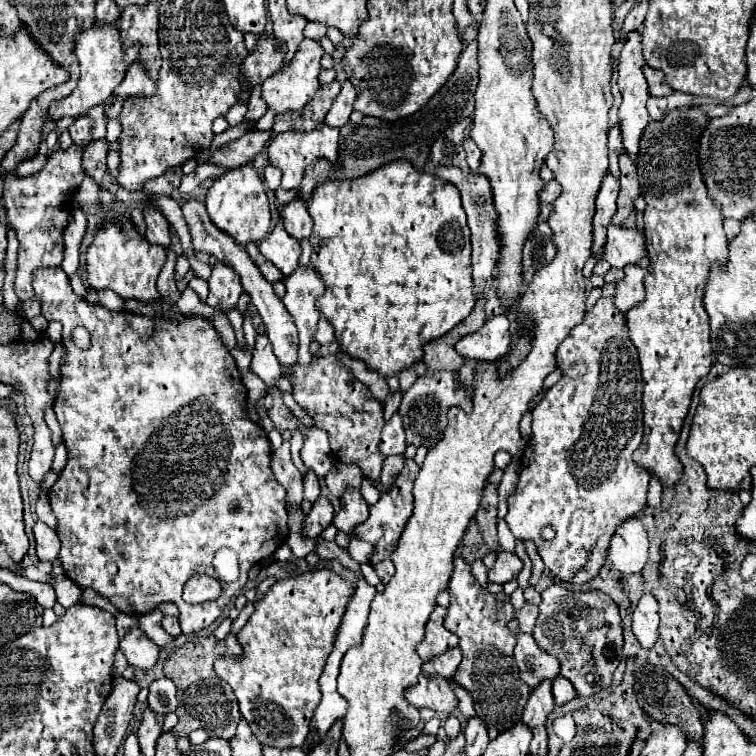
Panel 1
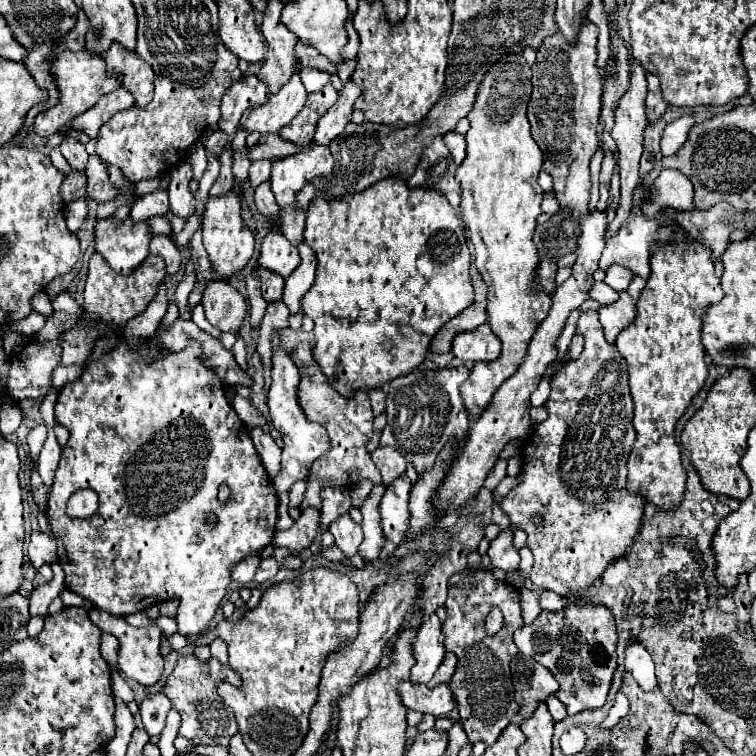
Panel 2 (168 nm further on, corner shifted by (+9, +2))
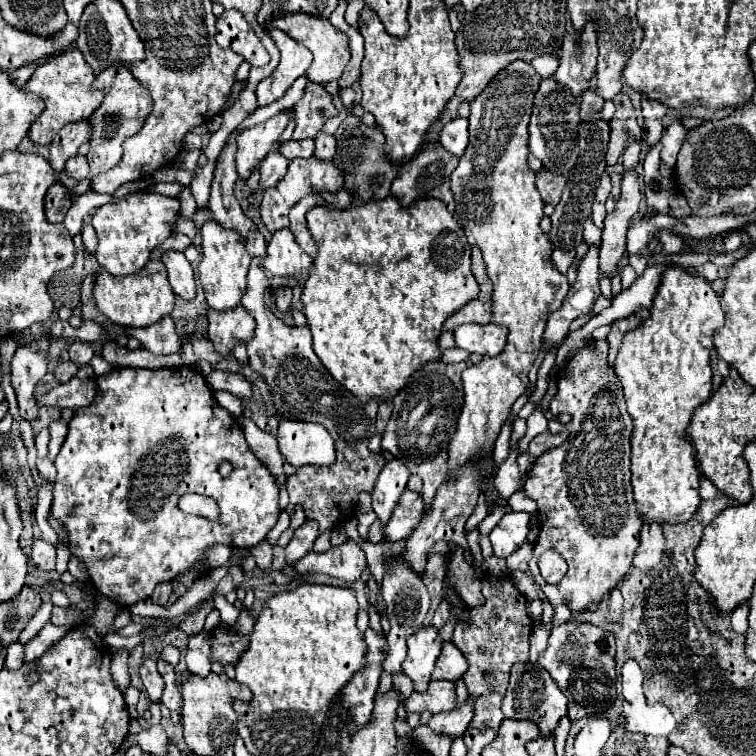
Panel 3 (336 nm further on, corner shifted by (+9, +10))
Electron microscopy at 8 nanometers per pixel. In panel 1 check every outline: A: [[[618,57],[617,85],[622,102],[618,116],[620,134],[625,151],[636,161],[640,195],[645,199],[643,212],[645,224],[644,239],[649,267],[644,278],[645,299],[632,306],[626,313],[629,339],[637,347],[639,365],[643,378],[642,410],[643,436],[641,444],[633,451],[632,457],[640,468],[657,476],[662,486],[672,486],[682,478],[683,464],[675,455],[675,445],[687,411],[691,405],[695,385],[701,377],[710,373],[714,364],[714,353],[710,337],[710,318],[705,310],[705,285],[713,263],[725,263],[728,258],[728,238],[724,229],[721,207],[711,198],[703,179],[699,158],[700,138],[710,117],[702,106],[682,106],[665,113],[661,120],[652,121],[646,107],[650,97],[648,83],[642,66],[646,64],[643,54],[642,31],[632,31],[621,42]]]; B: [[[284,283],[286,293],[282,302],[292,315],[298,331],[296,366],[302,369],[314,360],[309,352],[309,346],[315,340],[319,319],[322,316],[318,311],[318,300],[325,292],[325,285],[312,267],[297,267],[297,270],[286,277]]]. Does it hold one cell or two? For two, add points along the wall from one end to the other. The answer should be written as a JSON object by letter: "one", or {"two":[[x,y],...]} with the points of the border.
{"A":{"two":[[651,120],[642,131],[635,159]]},"B":"one"}

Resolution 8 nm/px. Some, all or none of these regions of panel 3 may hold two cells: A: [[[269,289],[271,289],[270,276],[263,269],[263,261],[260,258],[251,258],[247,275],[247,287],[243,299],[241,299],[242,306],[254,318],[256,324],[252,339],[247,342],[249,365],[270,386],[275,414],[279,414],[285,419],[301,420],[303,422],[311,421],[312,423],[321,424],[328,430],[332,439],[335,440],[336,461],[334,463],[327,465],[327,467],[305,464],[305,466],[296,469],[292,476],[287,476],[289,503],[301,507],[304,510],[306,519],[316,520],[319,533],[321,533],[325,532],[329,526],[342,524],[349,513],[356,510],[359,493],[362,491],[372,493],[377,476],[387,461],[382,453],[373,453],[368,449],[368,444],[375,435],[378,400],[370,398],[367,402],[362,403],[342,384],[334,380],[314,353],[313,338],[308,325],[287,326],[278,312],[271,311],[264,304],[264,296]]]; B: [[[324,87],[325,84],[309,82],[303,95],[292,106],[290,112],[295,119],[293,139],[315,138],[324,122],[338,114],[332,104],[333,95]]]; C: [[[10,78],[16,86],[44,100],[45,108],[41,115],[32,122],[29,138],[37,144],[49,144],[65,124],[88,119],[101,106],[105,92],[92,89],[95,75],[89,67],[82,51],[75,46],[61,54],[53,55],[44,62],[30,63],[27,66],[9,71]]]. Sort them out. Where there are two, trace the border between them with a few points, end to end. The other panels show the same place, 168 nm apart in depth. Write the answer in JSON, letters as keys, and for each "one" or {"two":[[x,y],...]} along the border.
{"A":"one","B":"one","C":{"two":[[40,62],[23,85],[24,88]]}}

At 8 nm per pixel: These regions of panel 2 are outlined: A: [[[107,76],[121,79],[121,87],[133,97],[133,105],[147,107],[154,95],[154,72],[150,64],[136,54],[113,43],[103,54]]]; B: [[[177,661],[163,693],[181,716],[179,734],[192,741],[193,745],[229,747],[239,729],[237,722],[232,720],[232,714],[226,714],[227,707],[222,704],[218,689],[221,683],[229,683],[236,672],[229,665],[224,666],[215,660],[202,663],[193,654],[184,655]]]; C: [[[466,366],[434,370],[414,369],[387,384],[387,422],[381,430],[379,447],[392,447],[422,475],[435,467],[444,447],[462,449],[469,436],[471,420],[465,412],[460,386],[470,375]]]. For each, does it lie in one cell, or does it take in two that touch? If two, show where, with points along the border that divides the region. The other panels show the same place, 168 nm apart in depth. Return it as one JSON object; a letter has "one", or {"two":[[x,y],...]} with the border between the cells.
{"A":"one","B":"one","C":"one"}

